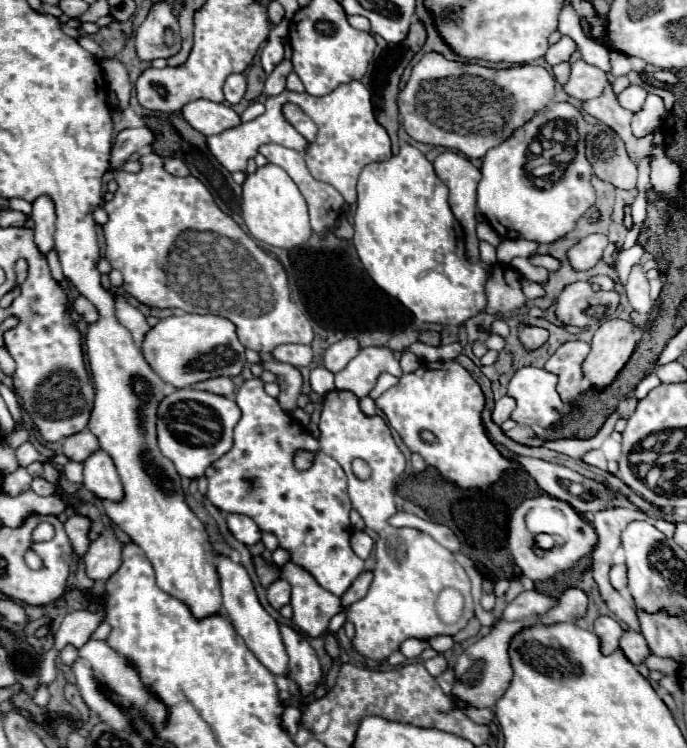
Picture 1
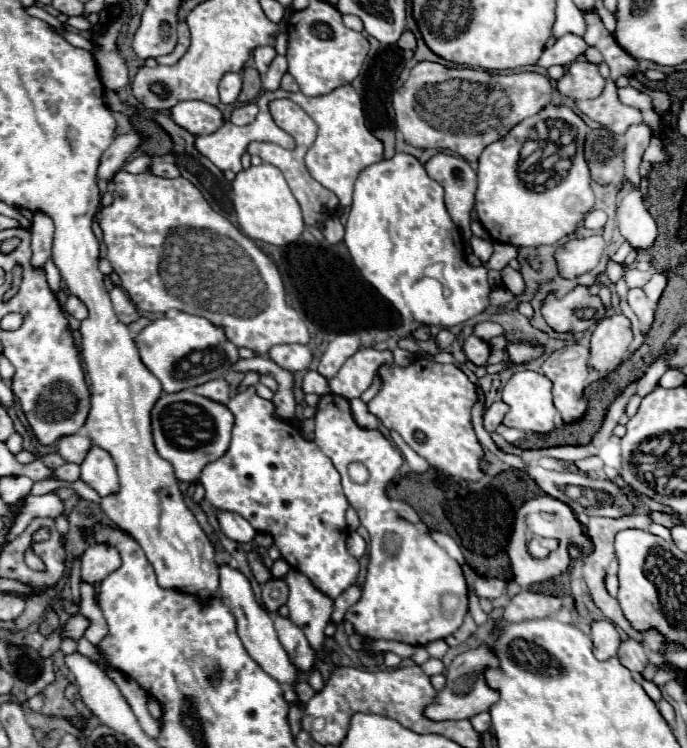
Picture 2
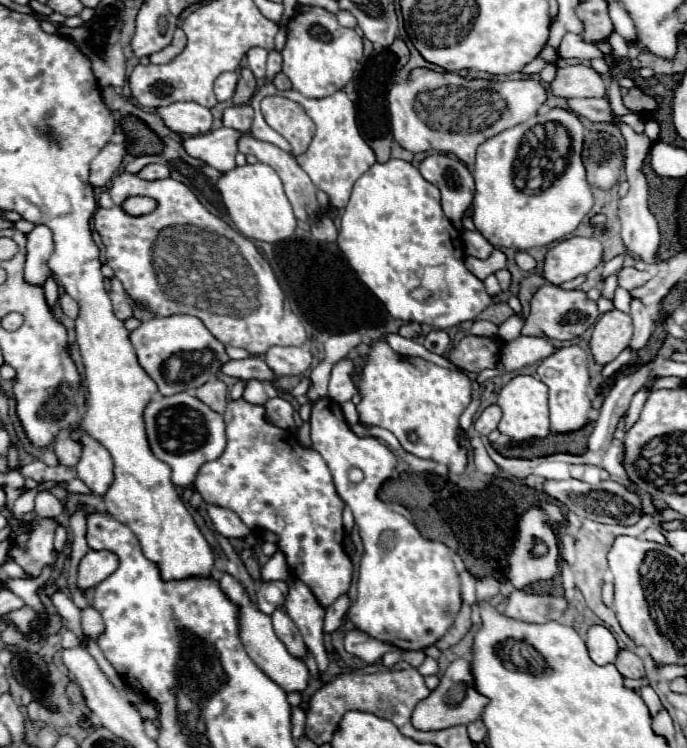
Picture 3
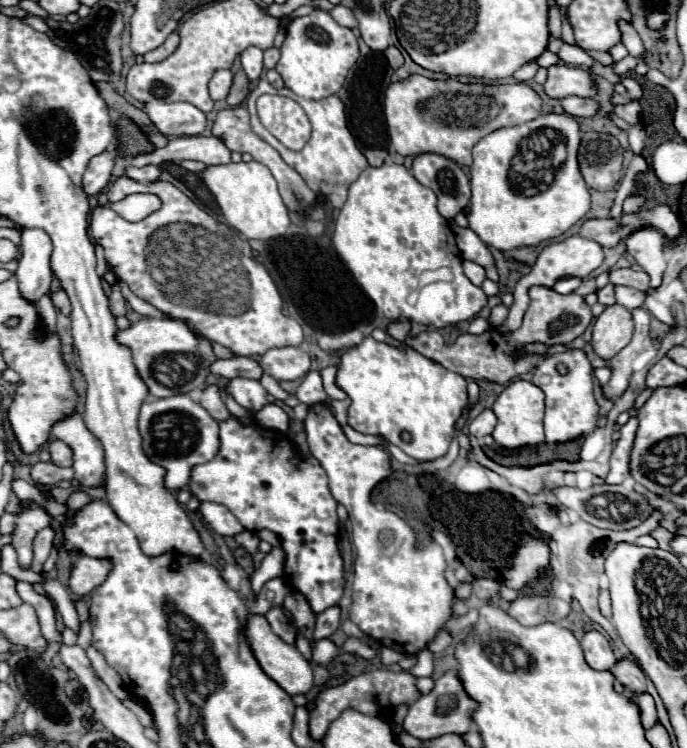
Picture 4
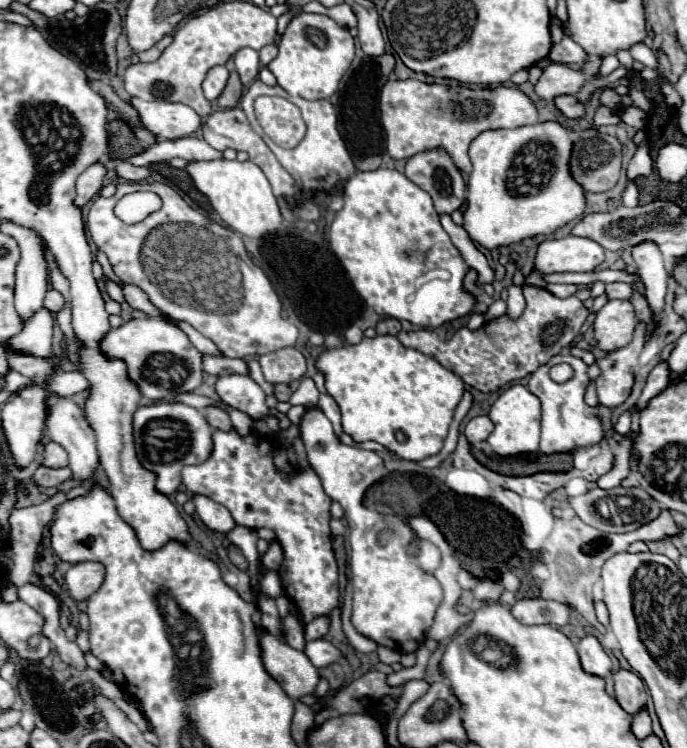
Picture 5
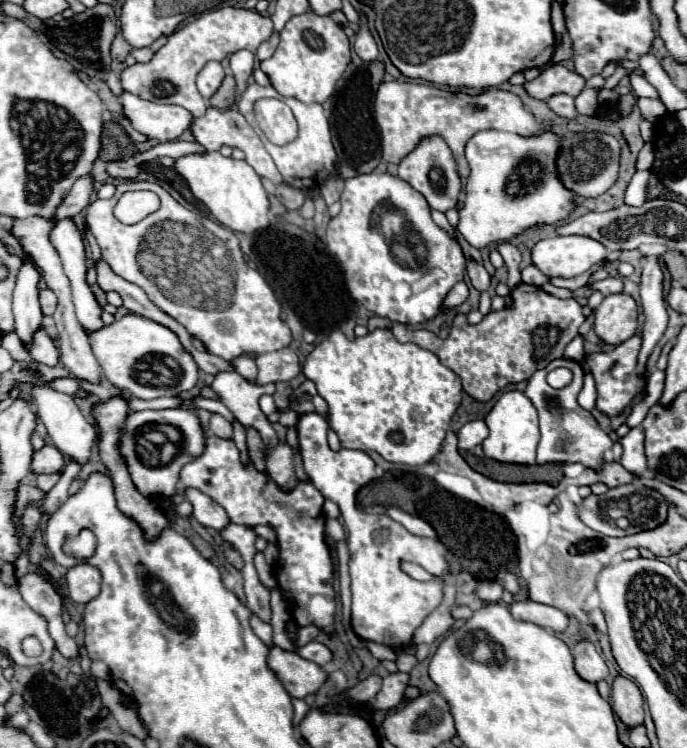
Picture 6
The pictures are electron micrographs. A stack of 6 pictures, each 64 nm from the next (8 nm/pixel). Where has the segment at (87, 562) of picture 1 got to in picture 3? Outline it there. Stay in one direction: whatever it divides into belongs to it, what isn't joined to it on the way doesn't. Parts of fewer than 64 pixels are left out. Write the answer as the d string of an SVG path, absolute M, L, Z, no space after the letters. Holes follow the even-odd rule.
M88 552L78 566L78 580L76 586L80 590L88 590L98 586L104 578L108 578L108 574L112 574L118 566L118 558L112 552Z

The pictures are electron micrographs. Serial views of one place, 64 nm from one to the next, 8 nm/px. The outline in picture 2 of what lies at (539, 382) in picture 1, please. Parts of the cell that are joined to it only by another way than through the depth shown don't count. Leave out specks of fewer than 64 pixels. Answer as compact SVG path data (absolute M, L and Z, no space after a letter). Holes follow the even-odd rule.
M532 370L516 372L502 390L502 402L508 404L510 408L502 420L504 426L524 432L538 432L538 434L548 434L554 428L556 408L552 404L552 382L544 374Z

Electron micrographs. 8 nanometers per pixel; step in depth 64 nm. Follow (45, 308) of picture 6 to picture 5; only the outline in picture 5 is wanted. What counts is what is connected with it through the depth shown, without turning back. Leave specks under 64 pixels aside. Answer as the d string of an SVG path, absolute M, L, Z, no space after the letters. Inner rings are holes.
M50 288L50 290L46 292L46 298L44 298L44 308L50 310L52 314L56 314L58 310L62 310L62 306L64 306L64 298L62 298L62 294Z

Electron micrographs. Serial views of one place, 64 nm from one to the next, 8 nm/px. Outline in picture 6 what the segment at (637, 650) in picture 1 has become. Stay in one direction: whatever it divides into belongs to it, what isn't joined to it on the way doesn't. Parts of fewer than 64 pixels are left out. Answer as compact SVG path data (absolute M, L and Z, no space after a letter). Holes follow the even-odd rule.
M618 676L612 684L612 696L610 696L610 706L618 722L624 724L628 730L640 726L644 720L642 704L644 698L640 694L640 688L630 678Z

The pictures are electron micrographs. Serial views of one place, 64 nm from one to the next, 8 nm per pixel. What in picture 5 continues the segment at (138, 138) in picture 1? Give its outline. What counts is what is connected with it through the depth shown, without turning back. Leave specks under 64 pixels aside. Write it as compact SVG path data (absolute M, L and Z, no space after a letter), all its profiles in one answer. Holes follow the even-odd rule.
M100 162L92 164L86 172L80 174L80 178L76 180L76 206L86 206L86 202L90 202L102 188L104 184L104 166Z

